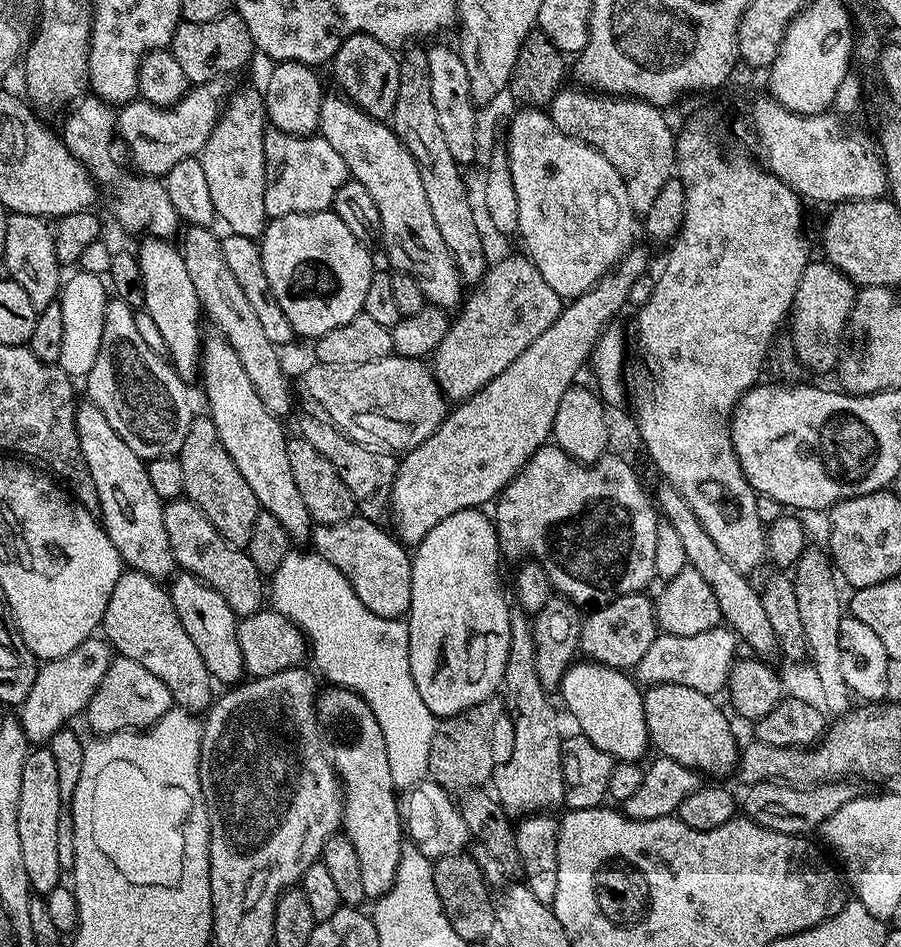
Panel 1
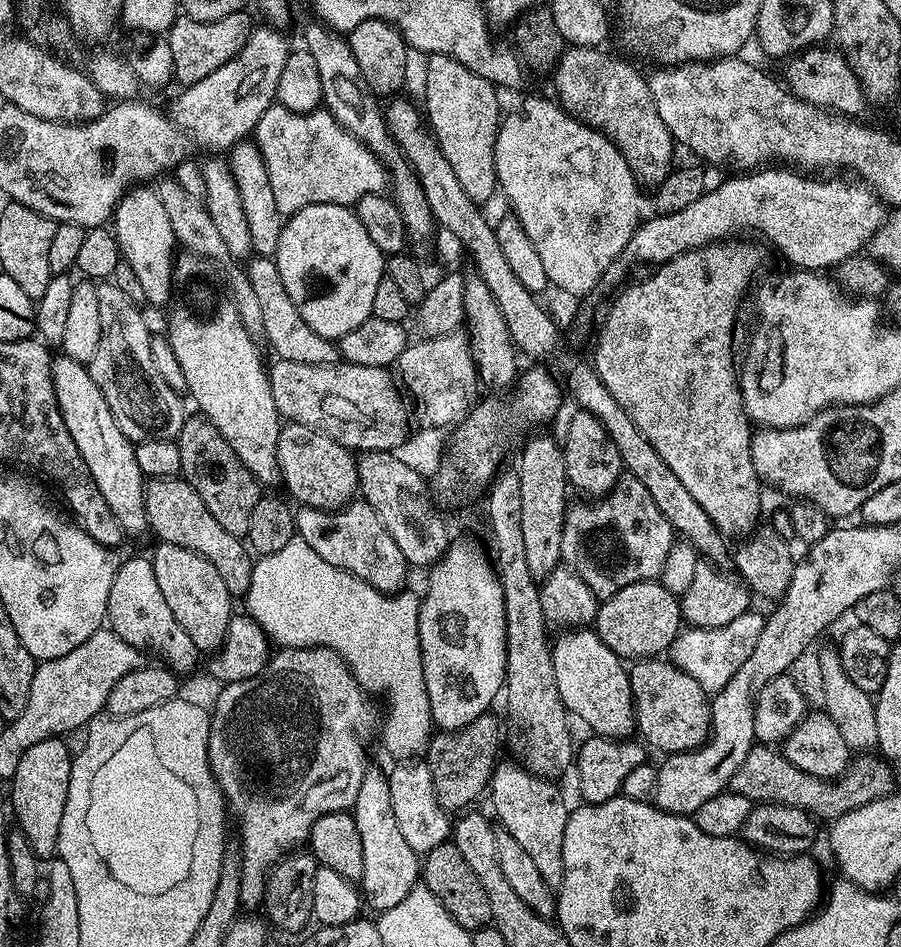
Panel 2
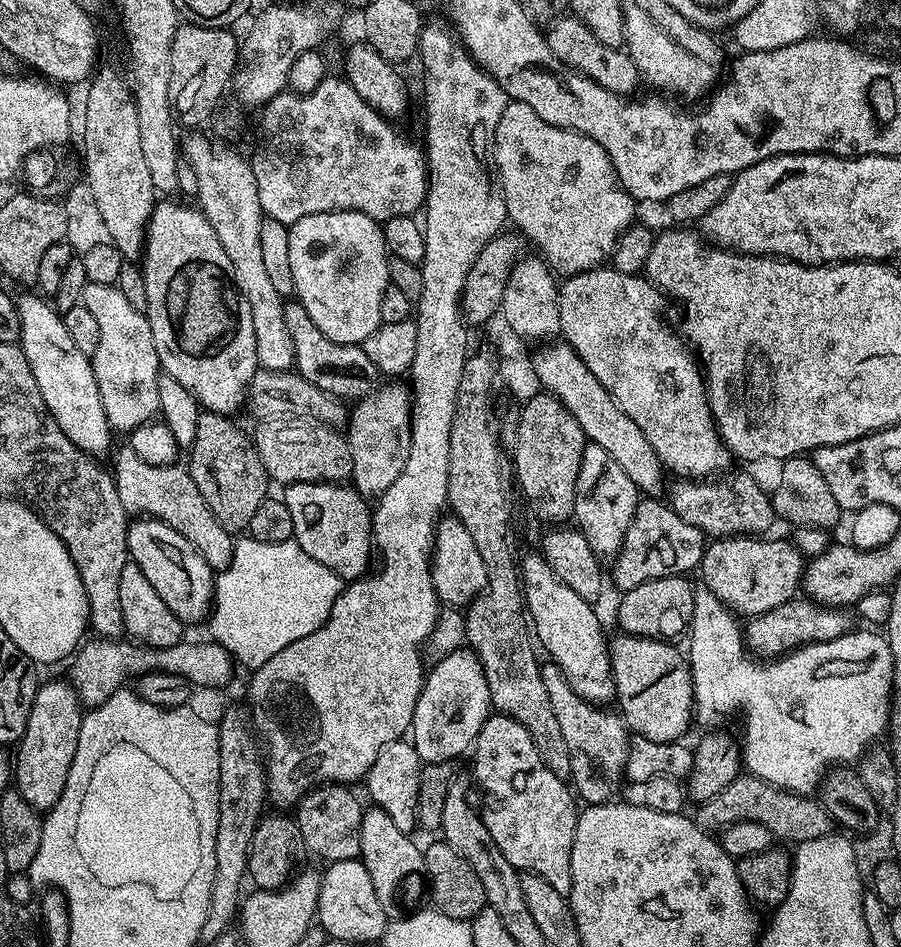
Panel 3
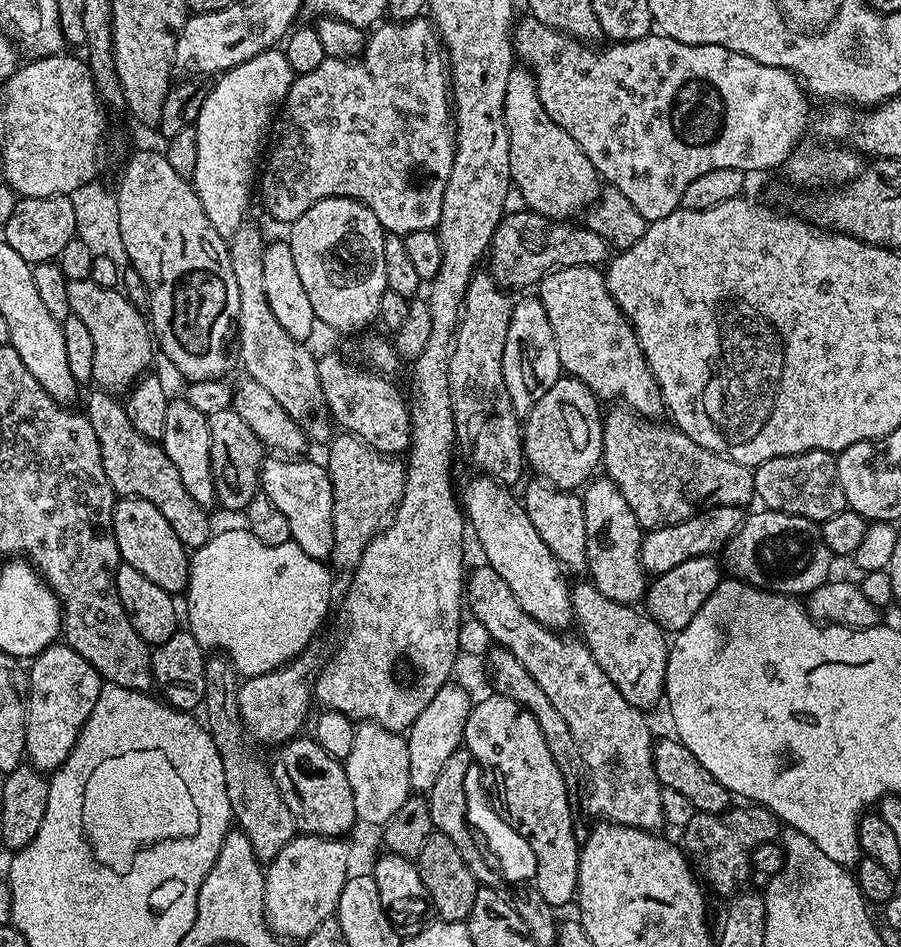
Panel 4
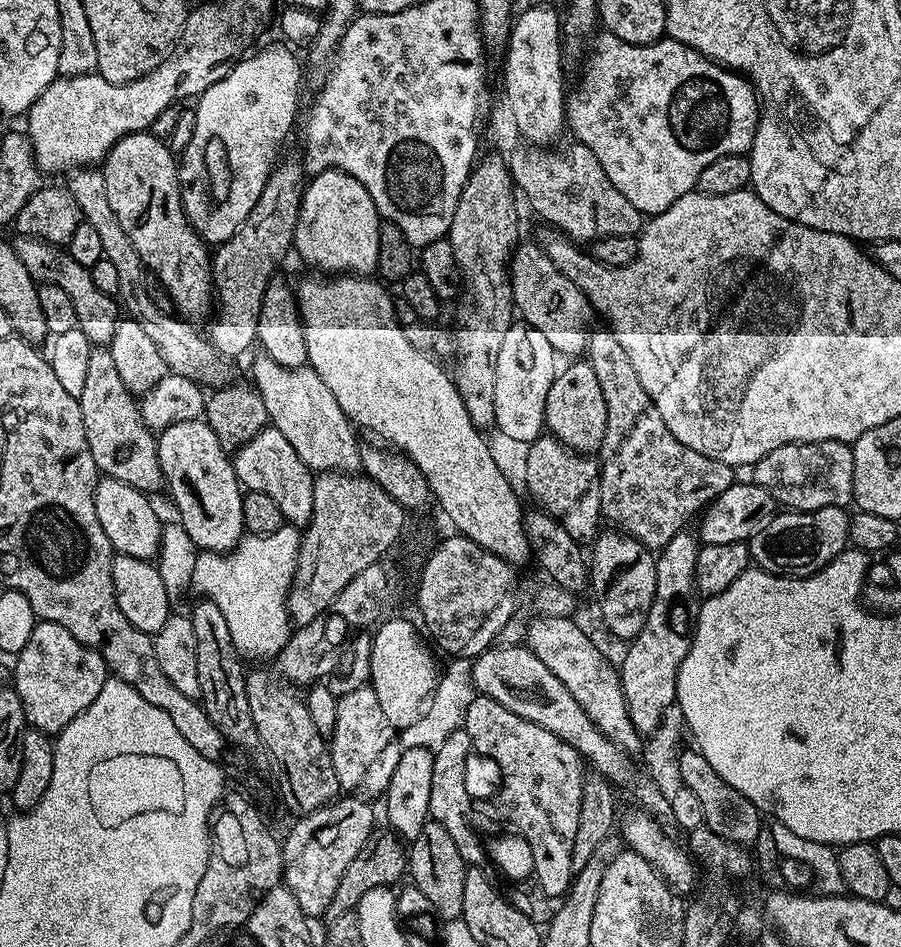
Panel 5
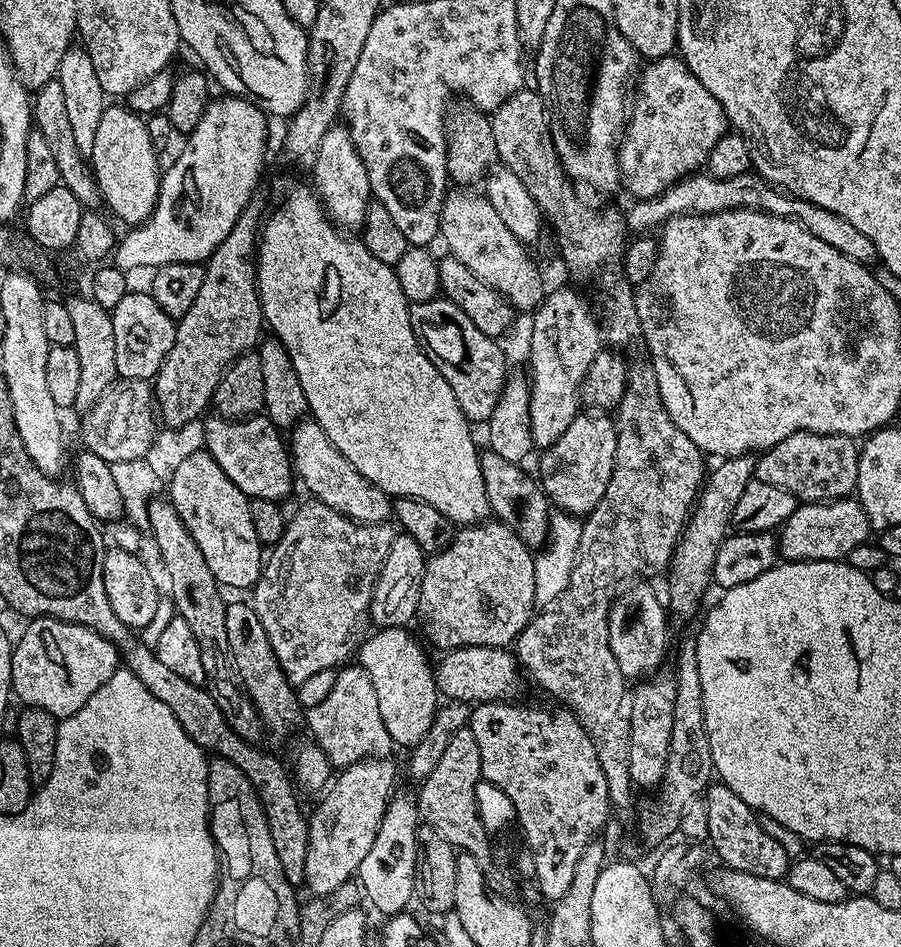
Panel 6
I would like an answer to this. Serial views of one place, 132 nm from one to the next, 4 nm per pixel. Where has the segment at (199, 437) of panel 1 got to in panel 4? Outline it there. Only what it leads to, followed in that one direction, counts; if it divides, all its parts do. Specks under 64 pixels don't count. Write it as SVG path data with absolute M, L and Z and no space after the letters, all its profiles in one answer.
M223 408L208 416L210 426L210 466L212 467L212 481L216 491L215 503L221 504L228 512L243 513L248 507L250 498L254 498L260 491L260 465L266 459L266 446L238 418L233 408Z

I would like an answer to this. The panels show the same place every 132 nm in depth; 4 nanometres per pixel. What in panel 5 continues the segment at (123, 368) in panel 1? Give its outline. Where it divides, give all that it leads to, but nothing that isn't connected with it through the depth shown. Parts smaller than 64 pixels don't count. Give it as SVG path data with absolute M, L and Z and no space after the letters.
M20 238L17 241L14 249L33 280L57 284L62 286L62 290L66 290L70 302L74 302L74 314L78 314L78 331L86 334L86 338L93 346L111 345L112 335L122 319L122 312L113 297L102 294L102 290L94 286L91 271L78 266L78 262L74 262L74 258L70 258L70 254L63 247L27 238Z

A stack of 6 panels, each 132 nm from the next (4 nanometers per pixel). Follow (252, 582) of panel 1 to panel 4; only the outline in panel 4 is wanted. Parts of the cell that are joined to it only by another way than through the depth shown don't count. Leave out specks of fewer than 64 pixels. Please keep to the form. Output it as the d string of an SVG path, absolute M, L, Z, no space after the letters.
M95 391L88 396L86 415L90 426L94 426L94 434L98 437L102 470L106 470L106 478L113 492L120 498L137 496L146 502L154 502L162 518L170 522L170 530L178 534L185 548L200 548L214 532L214 527L204 513L207 512L205 505L194 502L190 490L182 486L182 478L178 478L178 470L174 470L174 462L170 462L163 447L157 441L147 440L142 434L138 434L138 430L134 430L134 426L130 426L130 418L126 418L123 403L111 392Z

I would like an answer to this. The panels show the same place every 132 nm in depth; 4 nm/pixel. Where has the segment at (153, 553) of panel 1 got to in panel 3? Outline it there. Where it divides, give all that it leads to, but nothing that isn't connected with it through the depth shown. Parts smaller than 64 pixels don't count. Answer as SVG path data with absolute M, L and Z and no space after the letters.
M17 295L15 302L22 322L18 343L26 354L26 362L30 362L30 371L38 382L42 402L46 402L46 410L50 410L54 422L62 426L62 434L66 434L70 442L91 456L103 457L103 452L113 447L114 430L108 425L106 410L102 410L102 394L98 394L91 359L82 354L74 338L70 338L63 315L43 295L35 295Z

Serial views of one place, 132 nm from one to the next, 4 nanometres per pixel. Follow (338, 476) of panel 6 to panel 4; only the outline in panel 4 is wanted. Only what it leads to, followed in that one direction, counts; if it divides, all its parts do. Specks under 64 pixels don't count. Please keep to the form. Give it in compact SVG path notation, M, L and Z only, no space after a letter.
M245 222L230 237L228 246L230 266L234 270L234 282L238 282L238 318L234 321L234 328L238 333L240 360L244 363L245 370L248 371L245 373L251 379L262 382L262 386L266 386L266 390L270 390L270 394L276 399L278 406L282 406L282 410L286 410L286 414L304 431L305 437L309 441L324 440L323 442L328 442L334 435L334 421L322 392L322 382L318 380L318 366L316 365L318 356L317 353L314 354L308 349L309 345L305 341L290 338L290 334L286 334L286 330L282 330L278 318L274 318L274 313L270 310L270 302L266 300L262 275L262 254L265 243L266 237L252 225L252 222Z

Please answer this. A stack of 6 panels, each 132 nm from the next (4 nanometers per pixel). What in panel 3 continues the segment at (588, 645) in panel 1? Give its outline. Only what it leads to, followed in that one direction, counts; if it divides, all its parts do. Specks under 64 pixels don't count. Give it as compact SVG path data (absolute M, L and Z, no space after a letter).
M687 575L654 578L634 586L634 590L623 593L616 608L616 620L620 623L619 631L630 636L645 636L651 640L675 641L675 636L683 637L689 631L692 611L697 601L698 592L692 589Z

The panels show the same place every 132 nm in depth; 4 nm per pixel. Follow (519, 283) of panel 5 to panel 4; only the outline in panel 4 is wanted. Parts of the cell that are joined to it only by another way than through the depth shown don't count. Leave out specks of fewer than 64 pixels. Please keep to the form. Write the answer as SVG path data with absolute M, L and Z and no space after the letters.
M599 267L557 268L540 281L538 297L554 332L561 369L567 375L586 382L601 401L619 402L639 416L660 418L665 415L660 387L642 354L636 331L610 294L605 273Z

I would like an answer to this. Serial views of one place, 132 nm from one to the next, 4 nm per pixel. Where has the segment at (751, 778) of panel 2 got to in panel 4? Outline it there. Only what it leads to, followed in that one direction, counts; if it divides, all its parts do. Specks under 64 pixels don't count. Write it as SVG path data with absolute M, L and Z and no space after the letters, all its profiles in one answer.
M749 803L748 808L729 807L727 812L696 812L690 822L682 829L682 847L701 881L718 895L728 898L737 891L739 880L753 875L752 852L758 846L773 843L781 835L782 824L769 808L761 808L759 804Z

